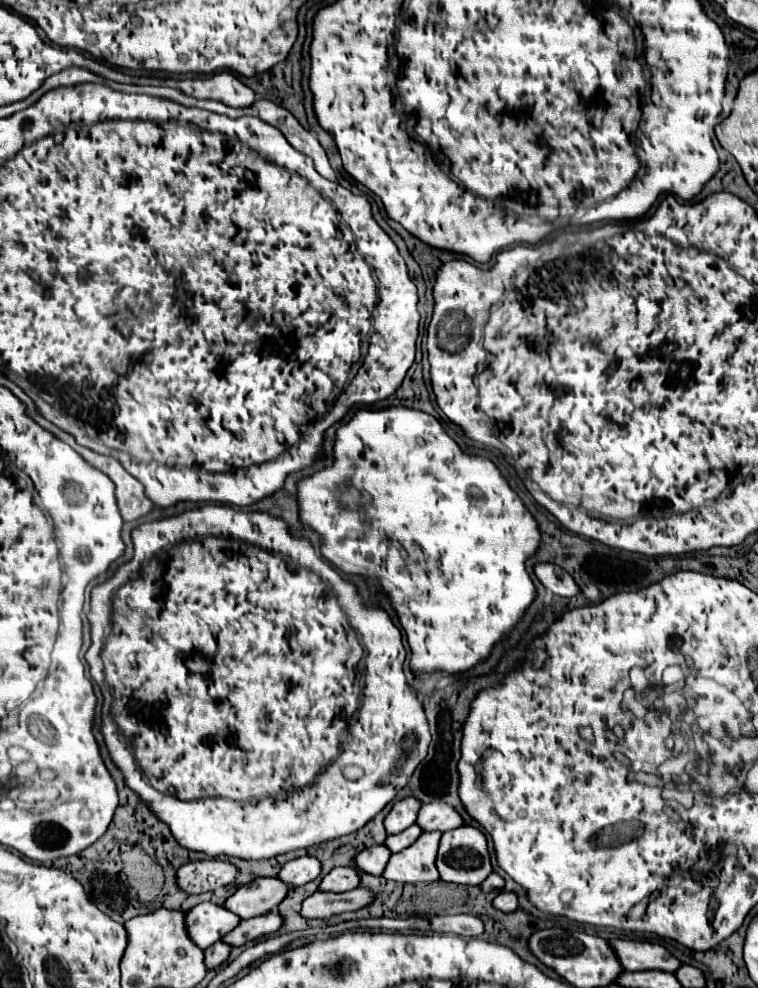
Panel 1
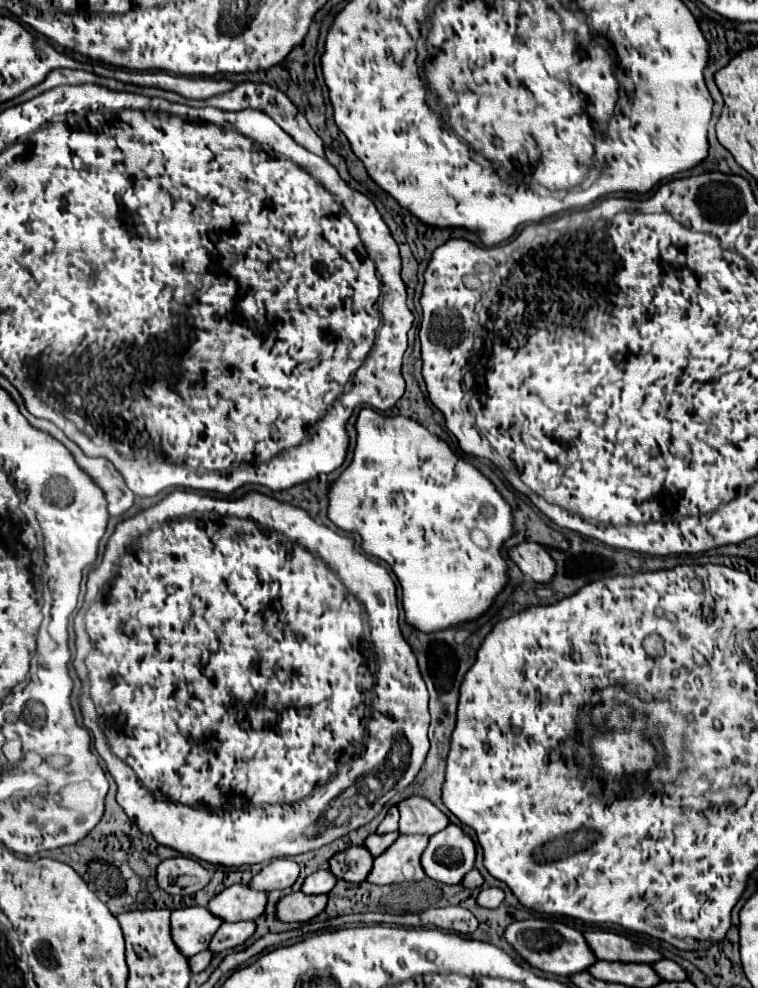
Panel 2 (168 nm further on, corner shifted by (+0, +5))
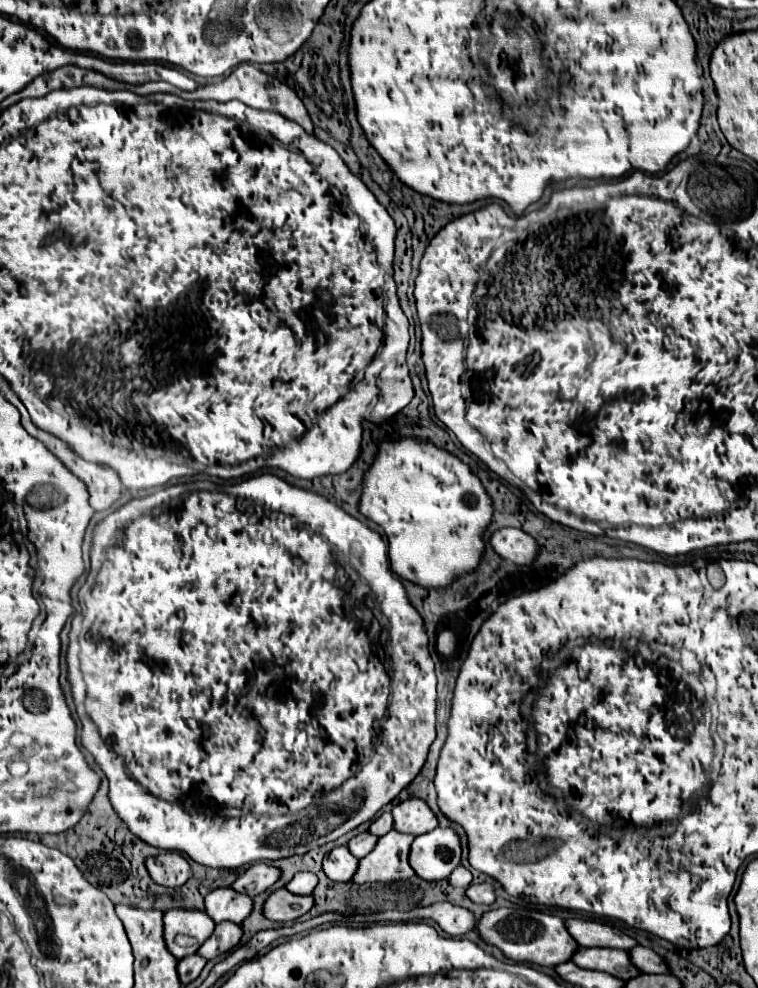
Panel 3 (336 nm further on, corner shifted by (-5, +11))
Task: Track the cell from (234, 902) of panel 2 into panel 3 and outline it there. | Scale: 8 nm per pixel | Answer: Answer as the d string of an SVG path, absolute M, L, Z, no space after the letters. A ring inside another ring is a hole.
M220 887L206 895L206 913L216 921L242 923L252 911L252 897L232 891L232 887Z

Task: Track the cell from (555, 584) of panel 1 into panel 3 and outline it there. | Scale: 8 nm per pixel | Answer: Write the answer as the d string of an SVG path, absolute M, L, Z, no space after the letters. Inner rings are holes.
M512 527L498 529L490 537L490 543L500 557L516 565L532 565L538 555L536 539L524 533L522 529L512 529Z

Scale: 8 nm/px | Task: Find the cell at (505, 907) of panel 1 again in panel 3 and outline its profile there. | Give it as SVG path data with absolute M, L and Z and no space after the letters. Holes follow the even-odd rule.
M482 883L482 885L470 885L466 895L474 901L474 903L486 903L492 905L496 901L496 893L494 893L494 885L490 883Z

